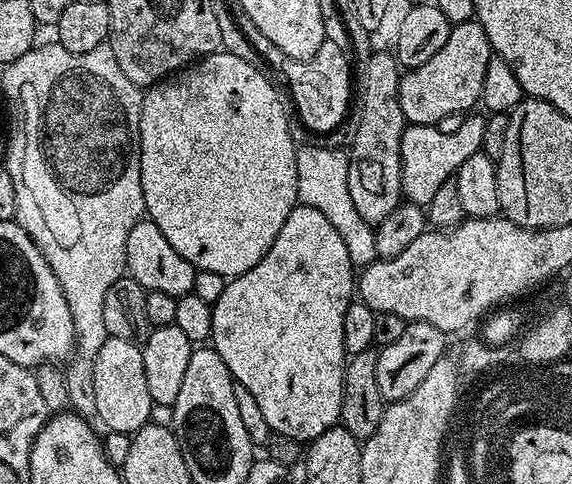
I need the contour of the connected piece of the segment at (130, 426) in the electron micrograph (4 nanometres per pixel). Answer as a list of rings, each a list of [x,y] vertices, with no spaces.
[[[109,336],[97,352],[93,383],[96,417],[104,429],[131,435],[150,421],[154,402],[146,387],[144,356],[138,343]]]

